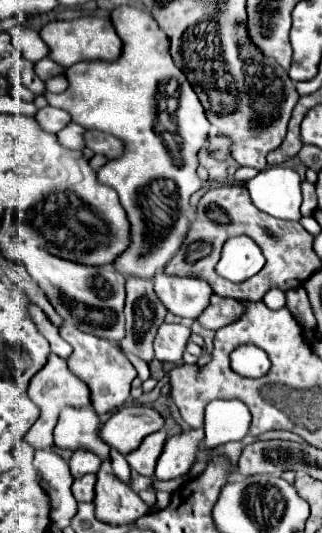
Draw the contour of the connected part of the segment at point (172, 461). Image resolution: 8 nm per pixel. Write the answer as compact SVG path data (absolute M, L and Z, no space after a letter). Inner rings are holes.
M203 428L181 432L179 436L169 438L157 460L157 480L173 480L177 476L185 476L195 460L195 452L201 440Z

